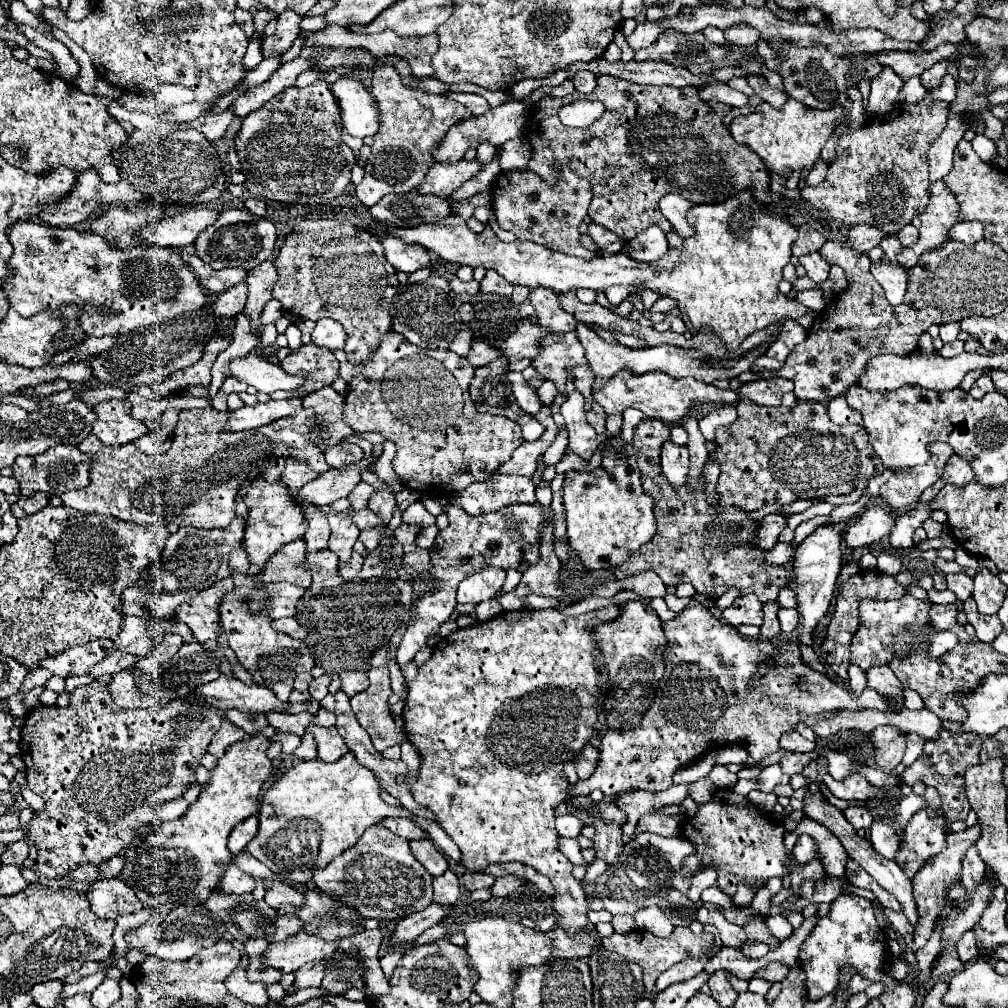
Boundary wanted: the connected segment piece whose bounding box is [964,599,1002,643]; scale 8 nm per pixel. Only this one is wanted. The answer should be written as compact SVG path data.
M968 599L964 601L964 611L968 615L968 623L974 627L976 631L976 637L980 641L986 641L986 643L992 643L992 639L996 639L996 635L1000 635L1002 631L1002 623L996 615L992 617L984 617L978 613L976 609L976 601L974 599Z

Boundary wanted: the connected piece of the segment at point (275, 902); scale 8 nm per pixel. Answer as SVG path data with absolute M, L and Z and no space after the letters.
M264 879L264 889L266 889L264 899L272 909L278 909L278 905L282 905L282 903L290 903L294 907L300 907L304 903L304 895L282 881Z

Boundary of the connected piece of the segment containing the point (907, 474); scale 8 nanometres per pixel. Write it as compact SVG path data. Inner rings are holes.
M932 443L930 461L920 467L894 471L890 481L880 487L880 499L894 511L906 509L908 505L916 503L922 491L940 479L944 465L952 453L952 447L948 447L946 443Z

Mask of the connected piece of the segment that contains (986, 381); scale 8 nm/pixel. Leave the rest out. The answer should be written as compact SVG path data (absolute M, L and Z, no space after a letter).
M982 375L974 385L972 385L972 389L970 389L970 395L974 397L974 399L982 399L988 391L994 391L996 387L994 387L994 383L992 383L992 379L988 377L988 375Z

